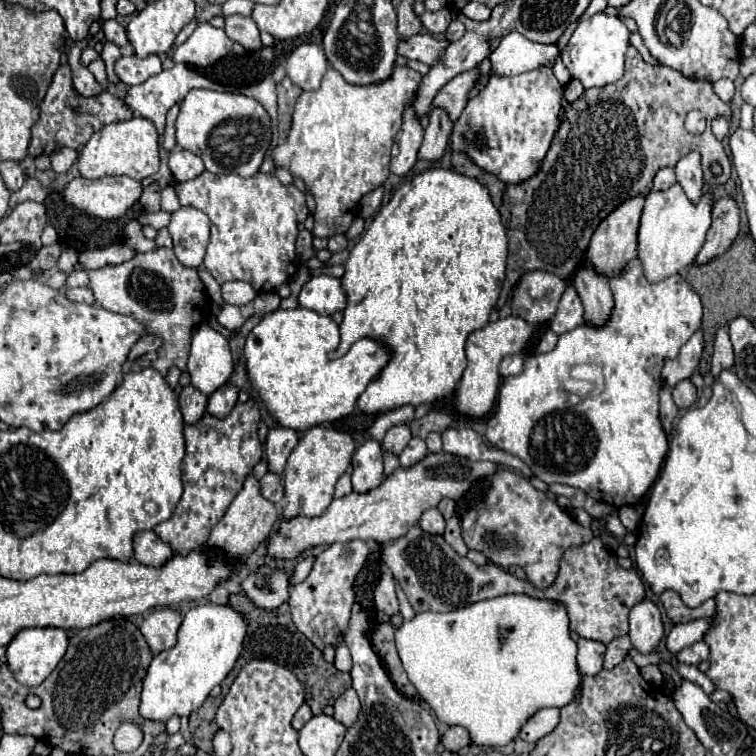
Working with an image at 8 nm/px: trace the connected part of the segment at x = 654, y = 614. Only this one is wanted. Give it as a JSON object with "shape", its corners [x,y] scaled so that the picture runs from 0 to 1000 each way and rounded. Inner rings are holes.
{"shape":[[[852,792],[833,806],[831,816],[833,816],[831,840],[836,845],[836,853],[847,864],[860,864],[870,858],[870,851],[878,843],[878,829],[870,803],[860,792]]]}

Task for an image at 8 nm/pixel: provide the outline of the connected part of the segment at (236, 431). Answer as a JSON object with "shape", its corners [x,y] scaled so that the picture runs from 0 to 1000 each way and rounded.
{"shape":[[[328,528],[325,533],[315,533],[304,549],[296,554],[283,552],[278,546],[270,546],[270,552],[259,562],[246,562],[243,565],[243,581],[246,581],[246,604],[241,610],[241,639],[243,639],[243,655],[235,663],[228,684],[212,694],[204,697],[204,705],[222,718],[235,734],[249,734],[254,726],[267,724],[275,710],[280,697],[291,689],[291,684],[299,679],[302,668],[312,657],[312,652],[320,647],[320,639],[328,628],[333,628],[336,615],[347,604],[347,586],[341,581],[341,536]]]}

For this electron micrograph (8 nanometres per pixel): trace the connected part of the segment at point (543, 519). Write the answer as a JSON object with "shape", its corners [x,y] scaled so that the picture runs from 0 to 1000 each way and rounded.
{"shape":[[[659,618],[643,660],[643,673],[624,673],[611,684],[611,710],[619,726],[630,726],[653,747],[672,753],[685,747],[696,755],[701,771],[722,779],[738,761],[741,737],[749,726],[772,721],[783,713],[783,702],[762,692],[757,681],[743,676],[722,652],[706,647],[690,628],[669,618]]]}

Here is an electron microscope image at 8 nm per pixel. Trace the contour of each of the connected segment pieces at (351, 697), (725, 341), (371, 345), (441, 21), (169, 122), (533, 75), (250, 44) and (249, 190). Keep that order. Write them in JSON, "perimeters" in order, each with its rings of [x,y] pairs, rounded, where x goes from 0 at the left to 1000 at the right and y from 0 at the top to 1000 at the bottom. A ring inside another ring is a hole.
{"perimeters":[[[[468,911],[455,914],[442,930],[442,951],[450,954],[455,962],[463,962],[476,943],[476,927]]],[[[952,433],[944,448],[944,467],[942,467],[942,496],[947,499],[955,488],[966,488],[971,480],[968,454],[963,446],[963,435]]],[[[394,406],[394,409],[365,409],[347,419],[347,425],[331,438],[323,456],[323,472],[328,485],[328,501],[341,515],[347,530],[352,533],[360,552],[384,567],[405,570],[415,562],[439,560],[471,541],[471,530],[476,520],[503,496],[503,491],[516,478],[516,462],[500,448],[476,448],[463,464],[447,475],[437,475],[437,467],[450,456],[450,435],[437,417],[423,417],[418,411]]],[[[582,12],[582,15],[561,15],[561,20],[556,22],[558,25],[558,33],[566,38],[566,41],[574,41],[574,44],[587,44],[598,28],[595,22],[595,15],[593,12]]],[[[230,139],[225,147],[222,147],[222,155],[220,155],[220,176],[217,176],[217,197],[220,200],[228,200],[233,194],[233,184],[230,184],[230,160],[233,160],[233,152],[235,152],[235,139]]],[[[720,86],[720,91],[706,91],[701,97],[690,97],[683,102],[648,102],[643,115],[627,126],[606,160],[601,160],[601,171],[595,179],[595,194],[603,202],[619,205],[635,224],[656,231],[669,245],[685,245],[698,234],[709,231],[714,216],[720,213],[728,189],[741,168],[741,142],[743,142],[746,115],[730,97],[730,89]]],[[[304,20],[304,22],[299,22],[296,41],[299,41],[299,46],[307,54],[317,57],[328,67],[339,67],[339,65],[347,62],[347,57],[344,57],[344,41],[341,41],[339,30],[333,28],[333,22]]],[[[270,226],[254,239],[233,242],[233,258],[238,263],[238,271],[265,276],[280,292],[280,316],[275,321],[270,353],[291,377],[307,369],[317,369],[331,374],[339,388],[347,388],[362,385],[373,374],[381,374],[392,361],[392,313],[397,298],[407,287],[402,255],[392,245],[373,245],[360,229],[339,229],[336,234],[323,237],[317,231],[283,231]]]]}

